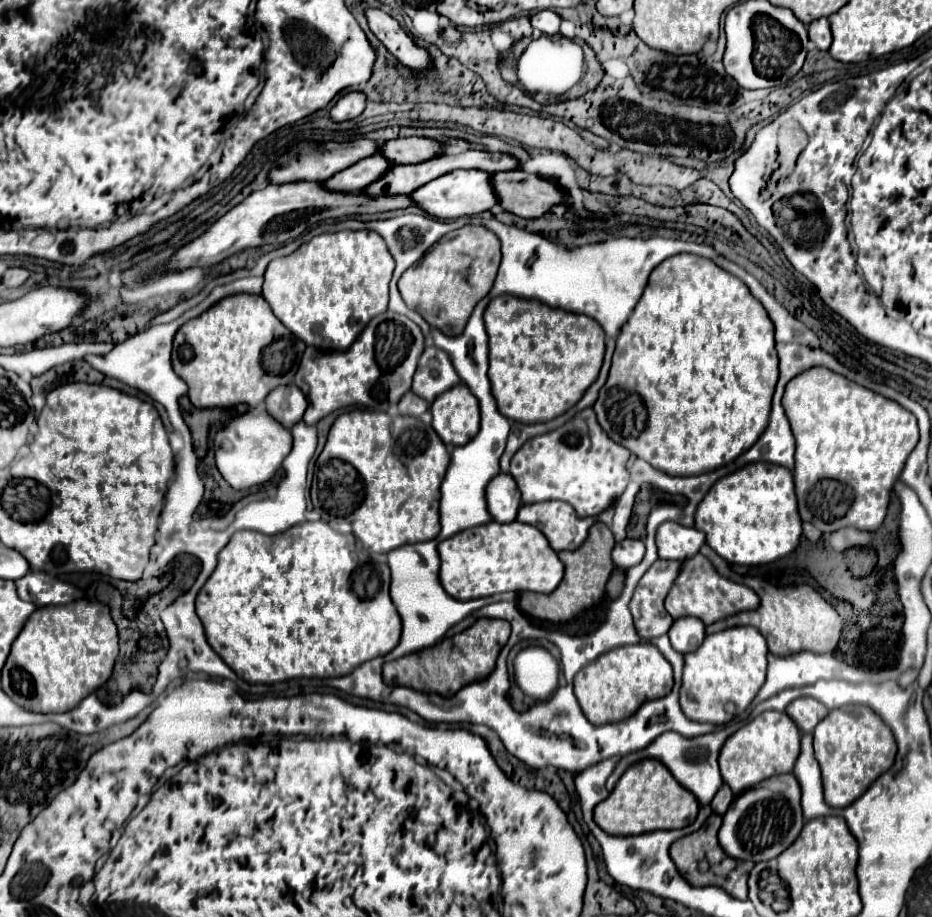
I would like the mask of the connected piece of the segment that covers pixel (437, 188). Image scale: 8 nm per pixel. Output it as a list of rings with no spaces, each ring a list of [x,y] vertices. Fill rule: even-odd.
[[[457,169],[457,171],[445,173],[437,179],[429,181],[427,185],[415,189],[415,193],[411,193],[411,201],[413,201],[413,205],[421,207],[427,215],[437,217],[437,219],[457,219],[463,215],[477,215],[477,213],[489,211],[497,203],[497,197],[491,189],[489,177],[491,175],[485,171]]]

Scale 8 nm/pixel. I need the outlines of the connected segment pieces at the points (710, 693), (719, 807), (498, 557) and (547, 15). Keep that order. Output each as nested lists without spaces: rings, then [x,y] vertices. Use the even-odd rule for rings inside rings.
[[[731,627],[707,635],[699,649],[685,655],[683,683],[681,683],[681,709],[689,719],[701,723],[727,723],[731,717],[725,713],[725,703],[733,701],[737,713],[745,711],[761,685],[765,683],[767,643],[755,627]]]
[[[723,785],[723,787],[715,793],[715,797],[713,797],[713,801],[711,801],[711,809],[713,809],[713,813],[723,815],[723,813],[729,809],[731,801],[733,801],[733,793],[731,793],[731,789],[729,789],[727,785]]]
[[[519,521],[497,523],[465,529],[439,543],[441,557],[441,585],[443,589],[461,601],[489,597],[503,591],[535,591],[551,593],[563,579],[563,563],[551,549],[547,537]]]
[[[537,11],[535,15],[531,15],[531,27],[541,31],[543,35],[555,35],[559,33],[559,15],[553,11]]]

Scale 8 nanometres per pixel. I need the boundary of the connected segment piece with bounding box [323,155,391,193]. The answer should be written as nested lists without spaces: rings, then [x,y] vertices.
[[[371,155],[367,159],[357,161],[355,165],[335,173],[327,181],[323,181],[323,187],[327,191],[339,191],[339,193],[351,193],[361,191],[369,185],[369,181],[375,181],[375,177],[383,175],[383,169],[391,167],[389,161],[383,161],[379,155]]]

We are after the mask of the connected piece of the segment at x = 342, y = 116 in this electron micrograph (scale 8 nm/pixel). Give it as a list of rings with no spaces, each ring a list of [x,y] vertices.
[[[347,91],[339,97],[335,107],[331,109],[331,119],[333,121],[347,121],[363,113],[365,109],[365,95],[361,91]]]

